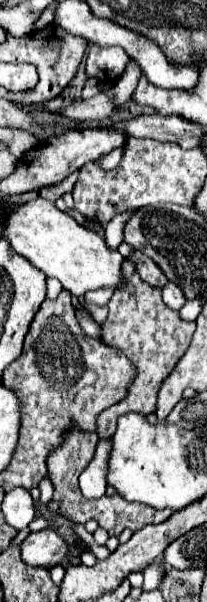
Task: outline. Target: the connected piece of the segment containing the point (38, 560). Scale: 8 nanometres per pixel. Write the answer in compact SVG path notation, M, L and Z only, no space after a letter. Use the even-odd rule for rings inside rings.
M42 530L28 534L26 540L20 544L20 560L28 566L52 568L56 564L64 564L70 558L68 544L54 532Z

